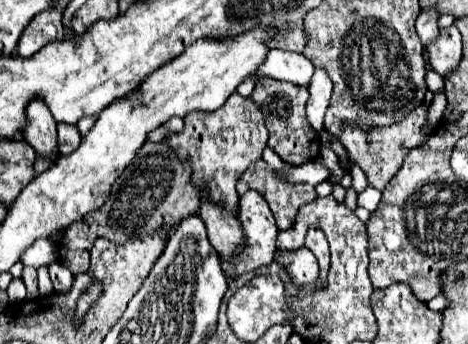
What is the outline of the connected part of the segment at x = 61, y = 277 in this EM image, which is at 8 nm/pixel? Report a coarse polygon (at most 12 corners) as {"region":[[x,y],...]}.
{"region":[[59,260],[49,264],[57,294],[73,284],[73,274]]}

